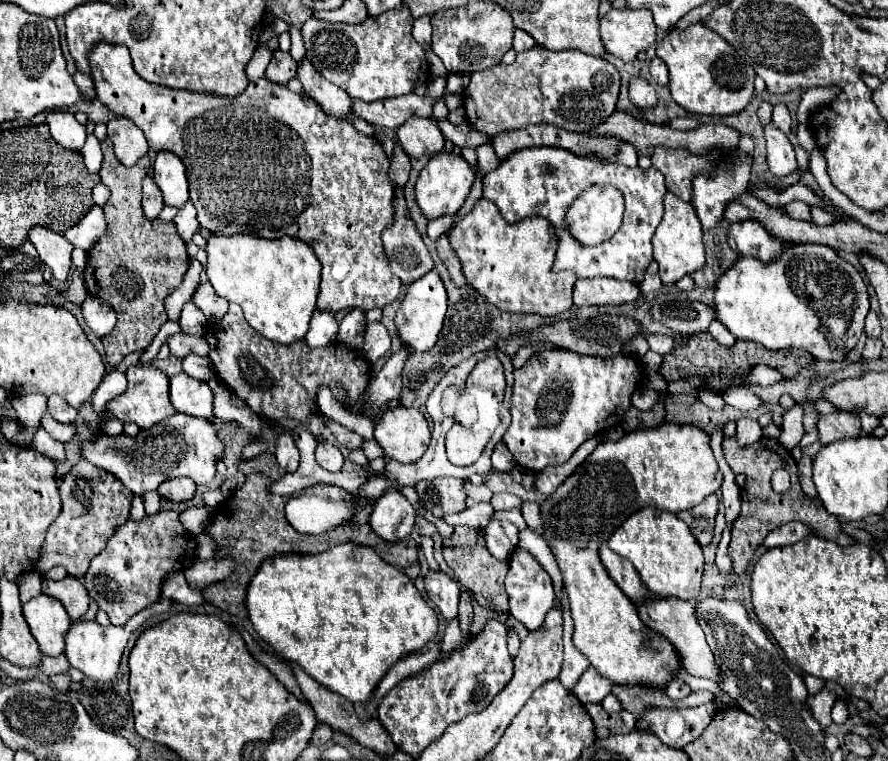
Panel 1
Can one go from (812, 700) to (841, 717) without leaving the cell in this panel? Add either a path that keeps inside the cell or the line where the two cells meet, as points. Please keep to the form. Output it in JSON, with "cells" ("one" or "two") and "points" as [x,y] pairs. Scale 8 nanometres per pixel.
{"cells":"two","points":[[833,723],[831,711],[834,702],[838,698]]}

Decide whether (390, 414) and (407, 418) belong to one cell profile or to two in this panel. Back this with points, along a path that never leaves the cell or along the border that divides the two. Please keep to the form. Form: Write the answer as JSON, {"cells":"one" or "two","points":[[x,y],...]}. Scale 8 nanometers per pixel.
{"cells":"one","points":[[395,424]]}

